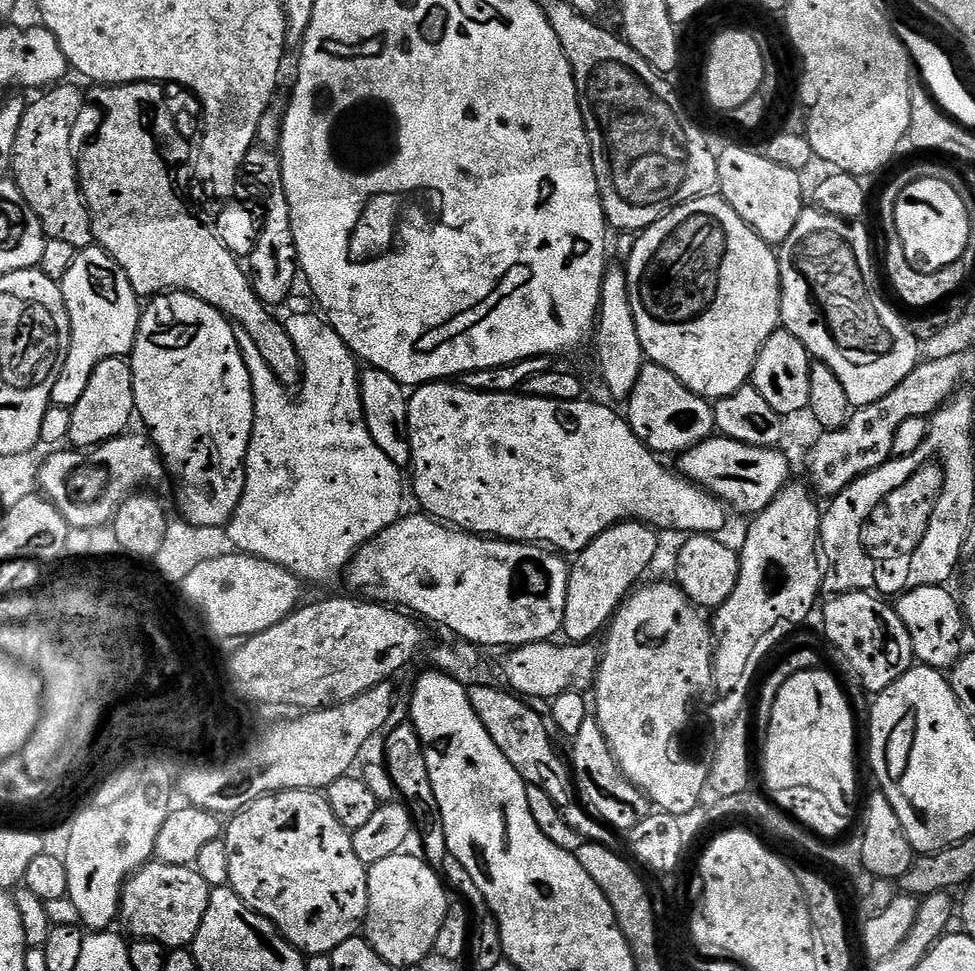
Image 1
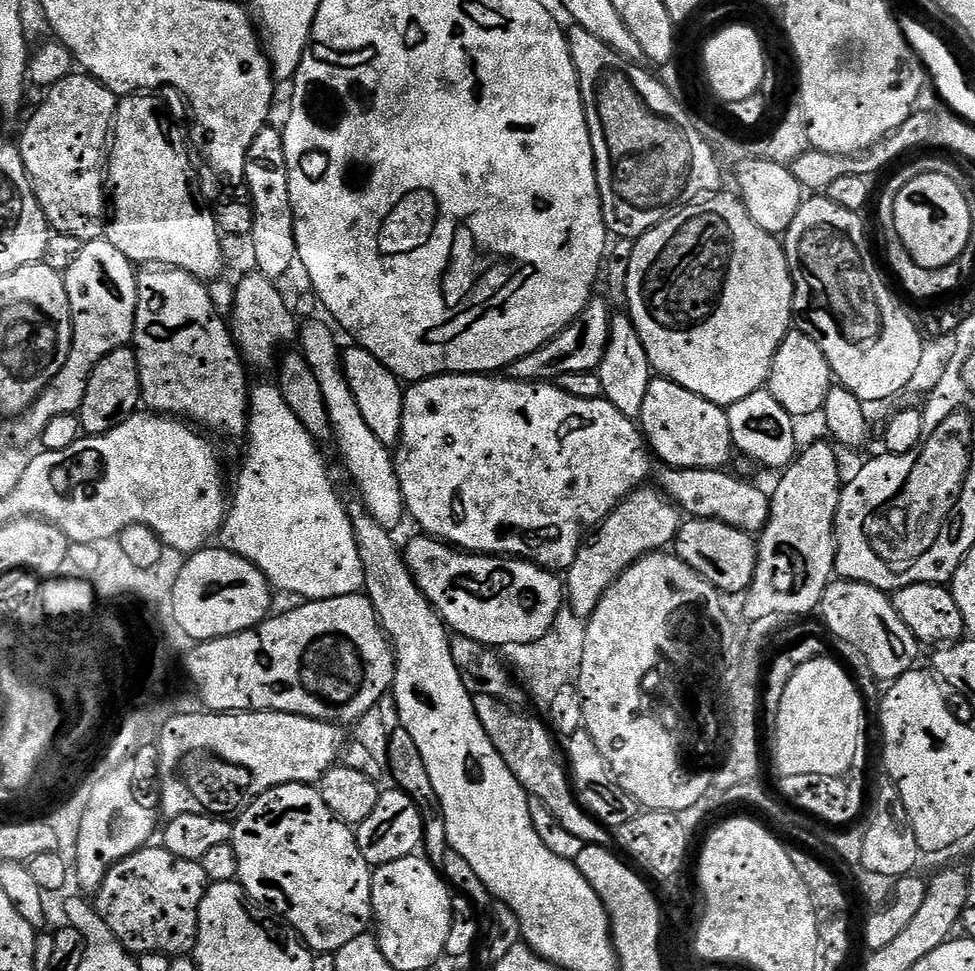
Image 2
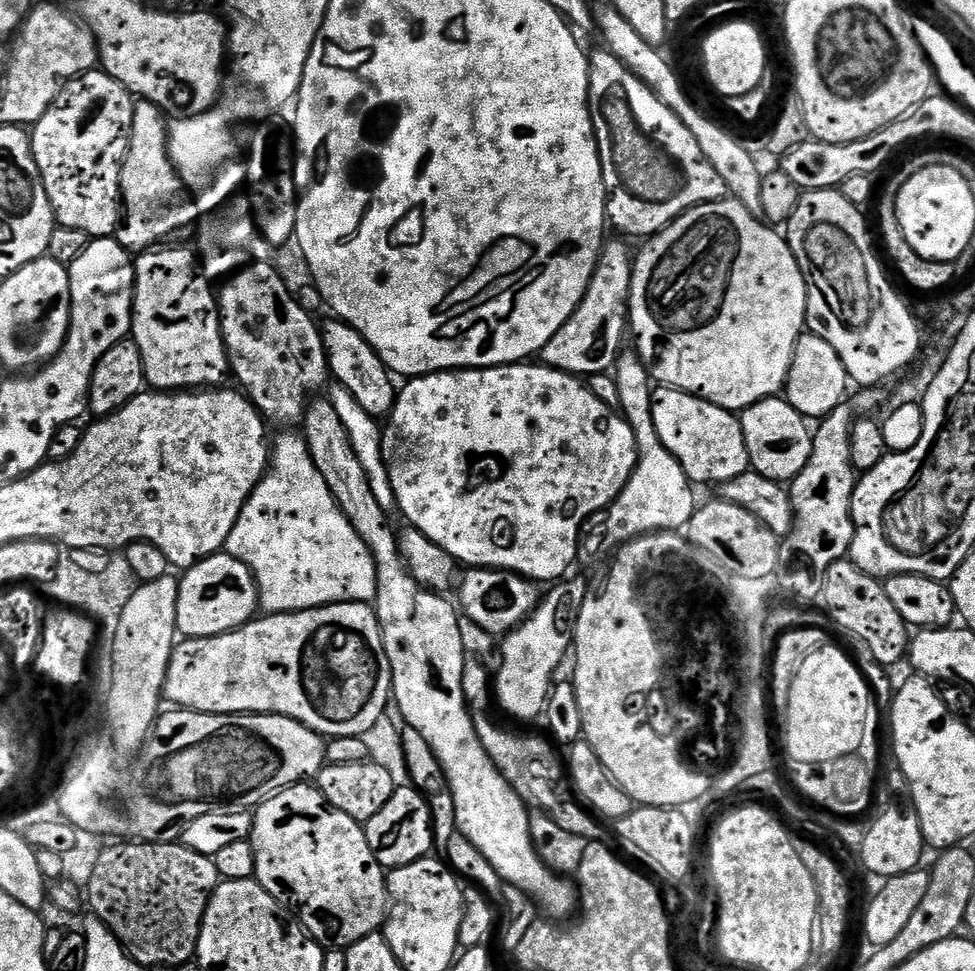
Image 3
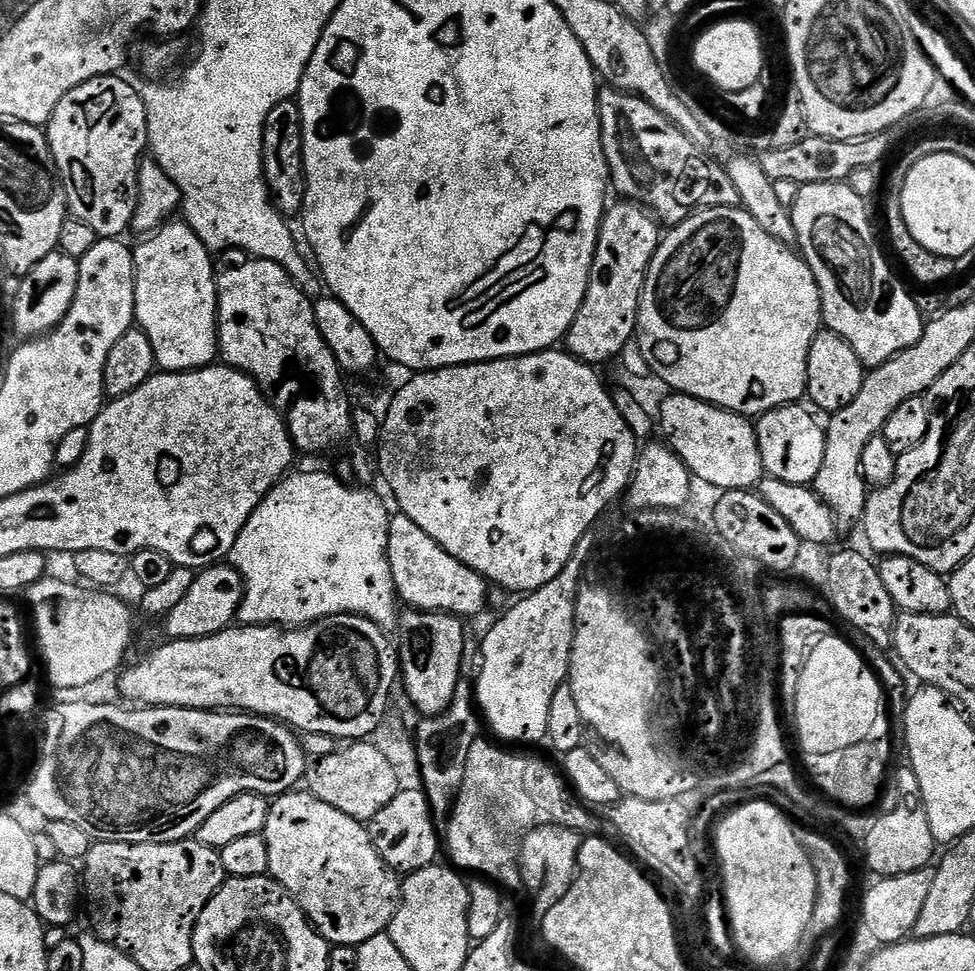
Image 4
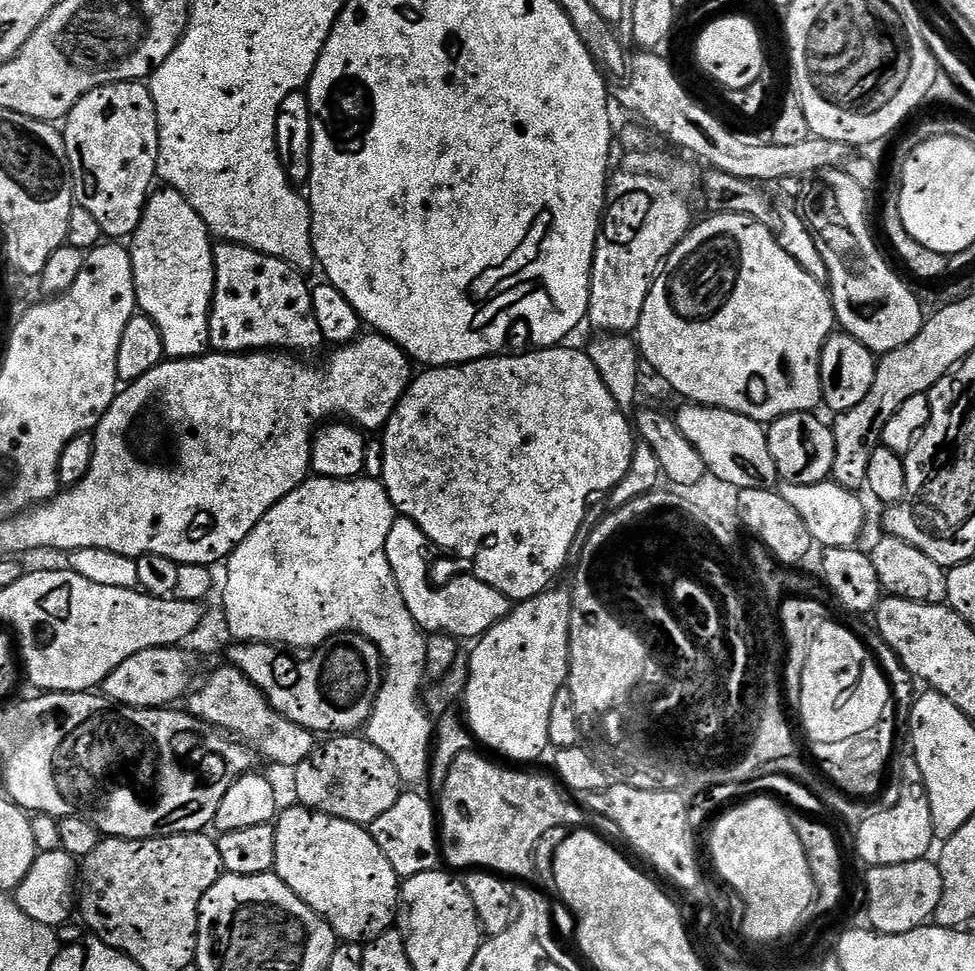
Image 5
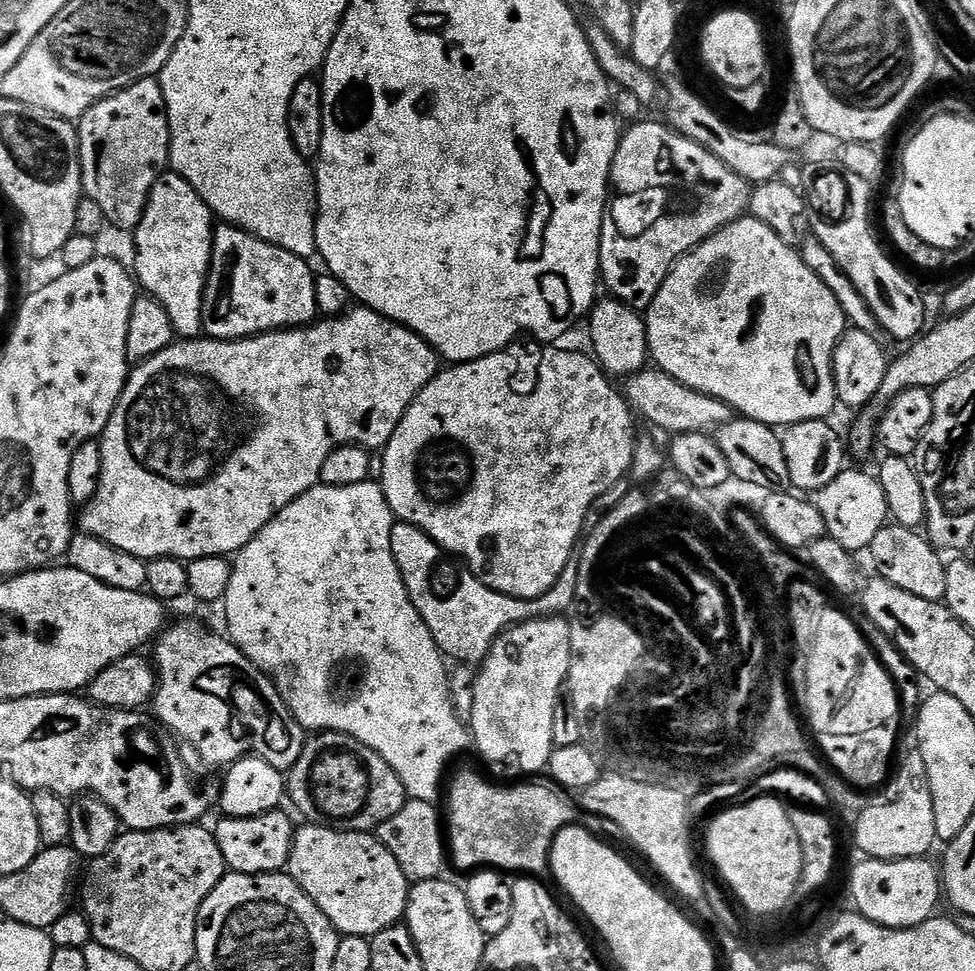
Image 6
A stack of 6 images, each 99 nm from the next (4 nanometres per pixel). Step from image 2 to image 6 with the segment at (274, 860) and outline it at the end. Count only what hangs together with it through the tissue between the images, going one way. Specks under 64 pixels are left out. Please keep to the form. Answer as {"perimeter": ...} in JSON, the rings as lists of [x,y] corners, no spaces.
{"perimeter":[[[311,822],[297,827],[287,875],[330,918],[341,936],[376,936],[404,920],[410,881],[384,843],[366,832],[340,832]]]}

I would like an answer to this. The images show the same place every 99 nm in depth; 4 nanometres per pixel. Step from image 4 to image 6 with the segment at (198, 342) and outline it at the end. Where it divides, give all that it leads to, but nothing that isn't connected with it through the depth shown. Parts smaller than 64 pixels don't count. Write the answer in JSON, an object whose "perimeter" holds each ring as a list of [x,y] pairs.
{"perimeter":[[[163,172],[150,190],[142,222],[134,229],[136,263],[134,279],[147,295],[162,304],[170,316],[173,333],[180,338],[201,335],[204,323],[204,287],[212,261],[214,217],[210,206],[177,172]]]}

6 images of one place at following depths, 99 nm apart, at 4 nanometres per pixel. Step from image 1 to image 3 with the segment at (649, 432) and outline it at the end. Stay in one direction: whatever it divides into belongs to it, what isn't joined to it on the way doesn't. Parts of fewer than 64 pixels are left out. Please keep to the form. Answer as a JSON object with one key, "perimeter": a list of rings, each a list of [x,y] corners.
{"perimeter":[[[663,386],[652,393],[652,413],[662,446],[678,458],[693,485],[719,486],[749,471],[746,438],[737,413],[727,412],[722,406],[714,406],[689,392]]]}

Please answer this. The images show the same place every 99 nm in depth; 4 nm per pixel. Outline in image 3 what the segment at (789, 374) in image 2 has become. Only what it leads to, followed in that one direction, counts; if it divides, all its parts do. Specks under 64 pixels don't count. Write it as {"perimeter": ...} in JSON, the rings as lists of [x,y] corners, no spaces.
{"perimeter":[[[805,331],[794,346],[788,383],[784,385],[783,395],[788,404],[806,418],[823,418],[830,415],[839,404],[845,403],[849,395],[848,388],[850,389],[848,371],[846,366],[842,366],[842,358],[838,358],[834,346],[830,346],[830,342],[818,338],[813,332]]]}

